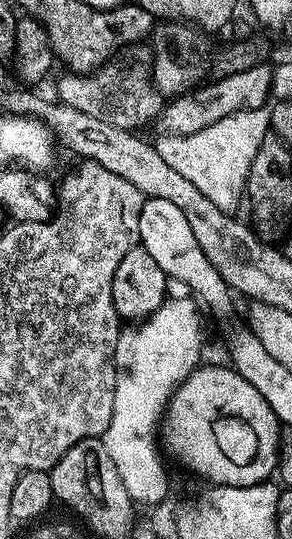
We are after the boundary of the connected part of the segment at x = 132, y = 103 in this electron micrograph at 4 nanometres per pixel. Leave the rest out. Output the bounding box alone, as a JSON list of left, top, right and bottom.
[55,63,166,132]

